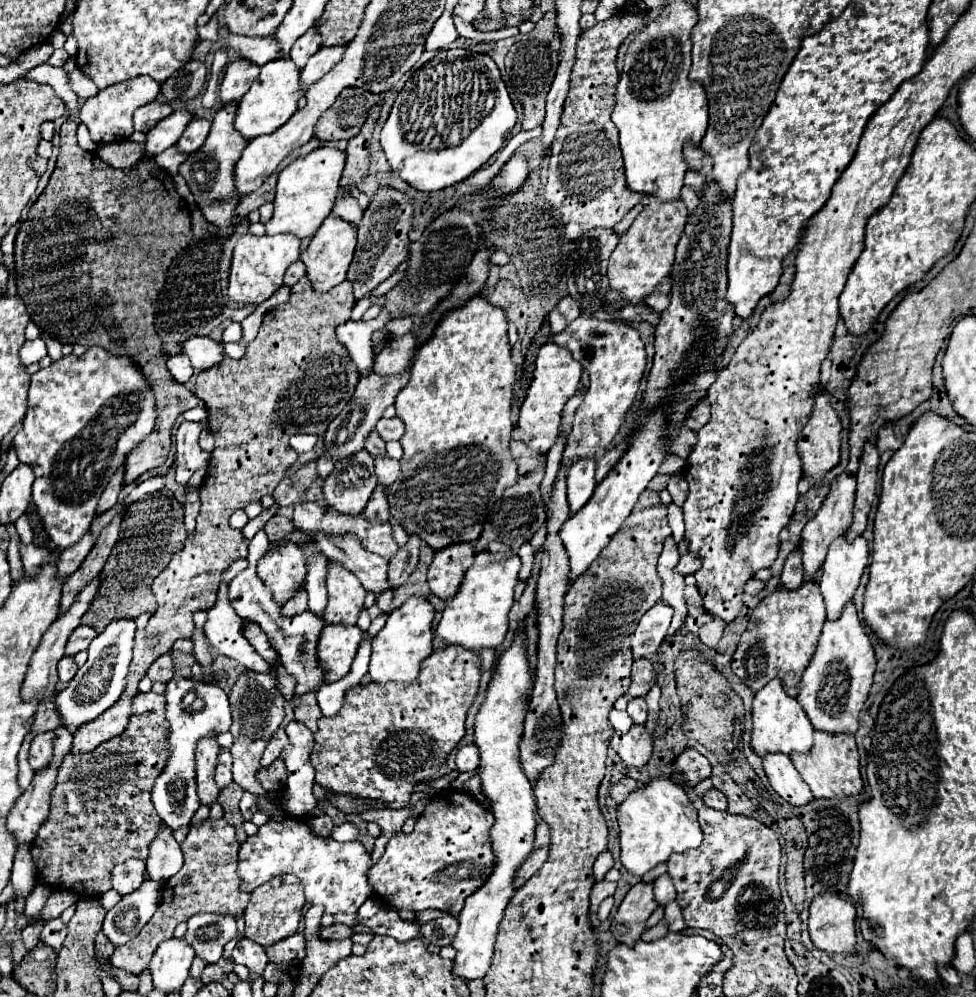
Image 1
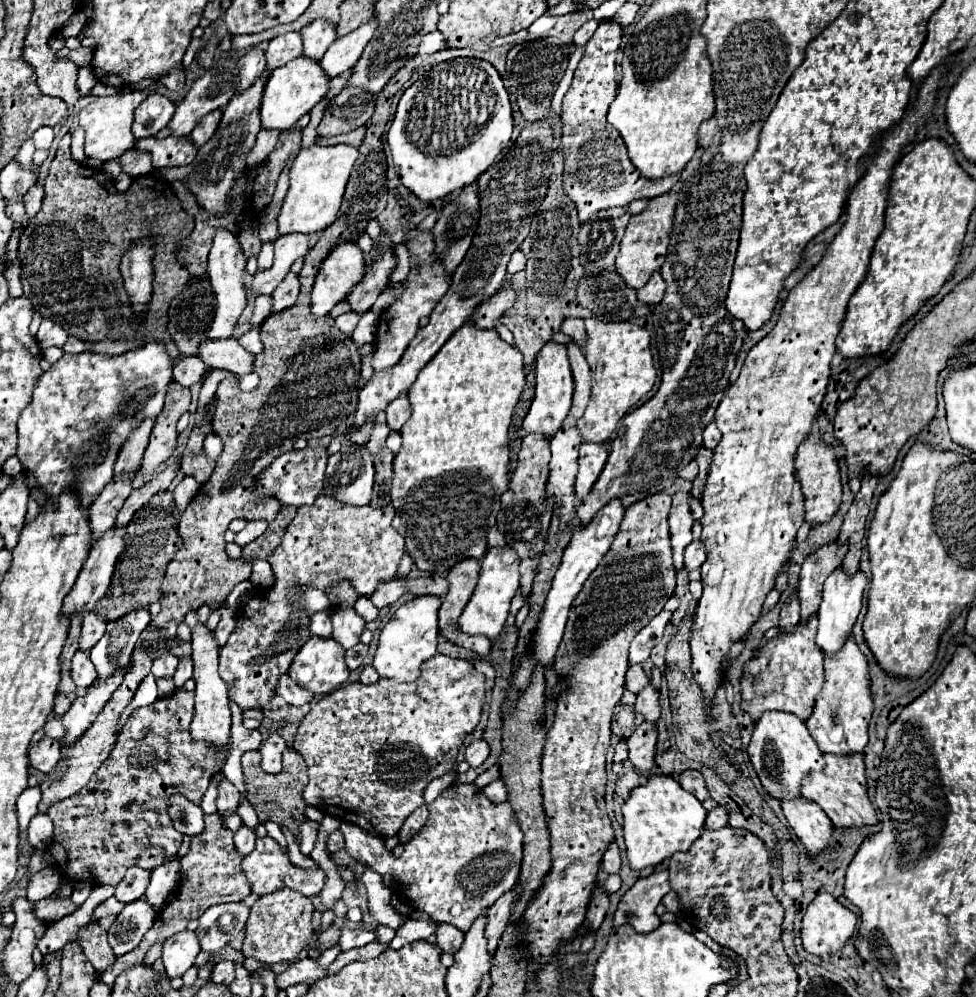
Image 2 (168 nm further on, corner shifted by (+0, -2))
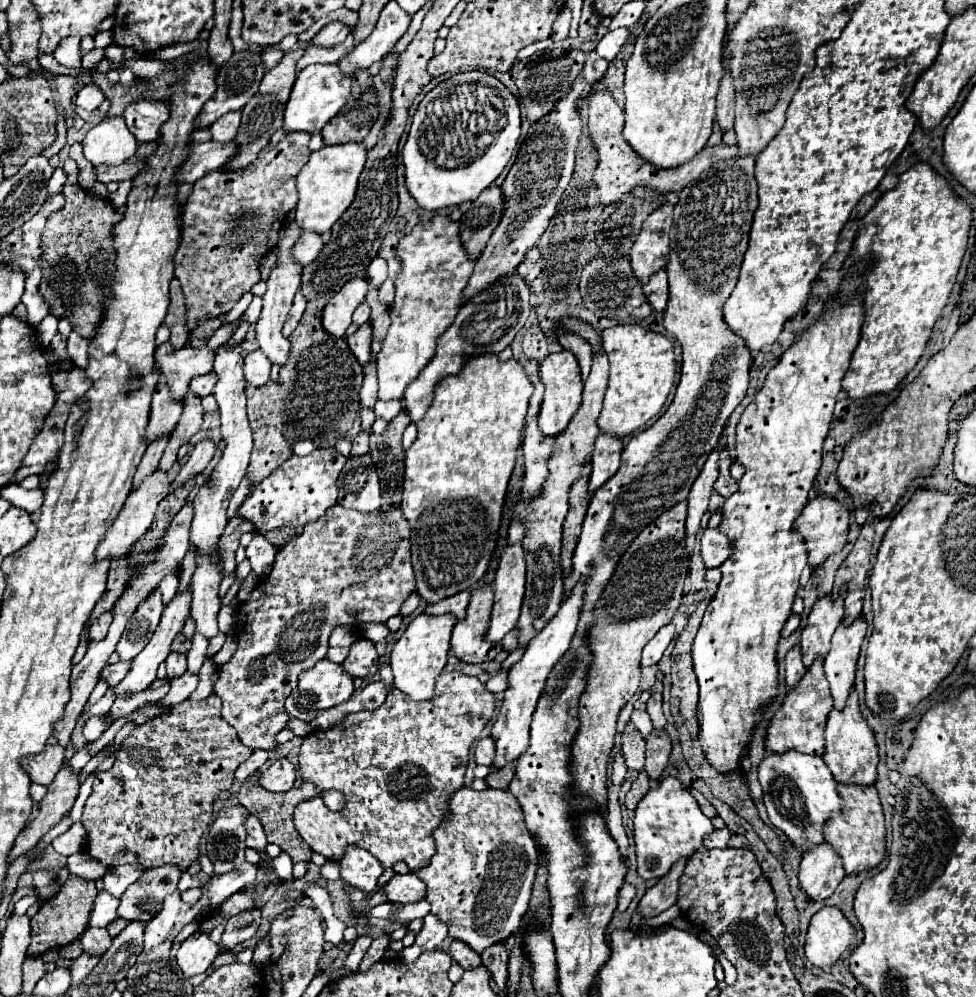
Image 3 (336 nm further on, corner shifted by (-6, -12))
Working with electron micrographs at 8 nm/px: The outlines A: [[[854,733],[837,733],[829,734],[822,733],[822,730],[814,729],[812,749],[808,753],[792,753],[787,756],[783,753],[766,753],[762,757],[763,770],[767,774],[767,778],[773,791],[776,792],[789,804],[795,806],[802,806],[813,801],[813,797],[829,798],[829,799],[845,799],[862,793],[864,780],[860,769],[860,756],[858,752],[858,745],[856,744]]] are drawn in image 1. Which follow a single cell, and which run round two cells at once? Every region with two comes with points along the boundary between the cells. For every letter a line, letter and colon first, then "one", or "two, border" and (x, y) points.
A: two, border (789, 756), (797, 772), (814, 796)

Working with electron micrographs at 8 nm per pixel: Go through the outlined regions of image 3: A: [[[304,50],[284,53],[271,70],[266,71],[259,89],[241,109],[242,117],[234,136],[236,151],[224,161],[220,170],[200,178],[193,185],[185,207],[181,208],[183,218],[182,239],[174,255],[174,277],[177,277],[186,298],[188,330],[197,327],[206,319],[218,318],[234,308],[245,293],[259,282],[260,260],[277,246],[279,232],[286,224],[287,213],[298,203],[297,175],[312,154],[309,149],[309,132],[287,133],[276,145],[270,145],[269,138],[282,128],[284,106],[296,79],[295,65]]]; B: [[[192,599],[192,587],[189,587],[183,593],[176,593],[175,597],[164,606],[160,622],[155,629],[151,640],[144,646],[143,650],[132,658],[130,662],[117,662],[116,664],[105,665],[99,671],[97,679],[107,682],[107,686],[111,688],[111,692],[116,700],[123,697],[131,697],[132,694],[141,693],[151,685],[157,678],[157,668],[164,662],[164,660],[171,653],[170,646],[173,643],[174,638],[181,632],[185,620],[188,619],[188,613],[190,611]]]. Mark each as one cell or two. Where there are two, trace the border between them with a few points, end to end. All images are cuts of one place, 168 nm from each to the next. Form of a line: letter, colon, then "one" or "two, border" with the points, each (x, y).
A: two, border (269, 145), (242, 169), (220, 169)
B: two, border (130, 662), (126, 673), (110, 687)

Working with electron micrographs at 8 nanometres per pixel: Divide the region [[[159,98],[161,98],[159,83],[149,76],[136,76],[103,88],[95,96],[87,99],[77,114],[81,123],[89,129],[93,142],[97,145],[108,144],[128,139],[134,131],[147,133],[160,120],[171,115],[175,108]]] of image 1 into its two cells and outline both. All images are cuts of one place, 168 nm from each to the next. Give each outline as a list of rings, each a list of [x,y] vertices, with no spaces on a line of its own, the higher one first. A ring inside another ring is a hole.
[[[136,76],[124,82],[103,88],[95,96],[87,99],[78,111],[81,123],[89,129],[90,137],[96,144],[108,144],[120,139],[128,139],[134,132],[134,112],[141,106],[161,98],[160,85],[149,76]]]
[[[155,99],[145,106],[137,109],[133,116],[134,131],[147,133],[152,130],[160,120],[171,115],[175,108],[162,99]]]

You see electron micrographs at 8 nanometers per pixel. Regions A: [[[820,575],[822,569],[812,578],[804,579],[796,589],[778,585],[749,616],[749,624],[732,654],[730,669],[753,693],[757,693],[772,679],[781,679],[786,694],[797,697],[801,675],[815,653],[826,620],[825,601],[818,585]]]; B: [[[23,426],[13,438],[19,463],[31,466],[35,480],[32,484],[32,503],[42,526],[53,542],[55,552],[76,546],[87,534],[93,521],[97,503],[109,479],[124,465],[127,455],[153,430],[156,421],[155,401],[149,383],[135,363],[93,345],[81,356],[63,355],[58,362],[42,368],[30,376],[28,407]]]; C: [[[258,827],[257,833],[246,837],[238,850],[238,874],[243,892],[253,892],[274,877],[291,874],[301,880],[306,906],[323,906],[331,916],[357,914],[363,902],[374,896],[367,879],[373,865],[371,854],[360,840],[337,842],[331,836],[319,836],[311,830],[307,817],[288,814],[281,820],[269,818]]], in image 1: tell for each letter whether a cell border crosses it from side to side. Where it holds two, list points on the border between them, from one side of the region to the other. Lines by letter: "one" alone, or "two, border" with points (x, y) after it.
A: one
B: one
C: one

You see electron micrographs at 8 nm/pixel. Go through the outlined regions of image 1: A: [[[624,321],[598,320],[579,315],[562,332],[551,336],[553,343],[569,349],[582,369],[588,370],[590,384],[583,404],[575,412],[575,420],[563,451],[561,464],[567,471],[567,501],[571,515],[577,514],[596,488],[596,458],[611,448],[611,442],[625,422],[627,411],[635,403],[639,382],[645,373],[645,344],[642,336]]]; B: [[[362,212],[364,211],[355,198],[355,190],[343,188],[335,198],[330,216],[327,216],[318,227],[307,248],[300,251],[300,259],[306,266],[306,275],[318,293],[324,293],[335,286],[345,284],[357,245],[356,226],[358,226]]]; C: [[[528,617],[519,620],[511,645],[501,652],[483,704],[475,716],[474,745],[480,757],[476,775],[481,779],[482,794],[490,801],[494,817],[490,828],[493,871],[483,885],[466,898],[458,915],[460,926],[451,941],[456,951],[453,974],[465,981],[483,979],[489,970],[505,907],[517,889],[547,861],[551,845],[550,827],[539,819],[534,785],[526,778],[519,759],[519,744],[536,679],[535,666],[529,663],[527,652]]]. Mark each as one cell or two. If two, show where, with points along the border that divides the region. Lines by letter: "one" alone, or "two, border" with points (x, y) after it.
A: two, border (595, 459), (578, 459), (567, 471)
B: two, border (330, 215), (342, 217), (355, 227)
C: two, border (539, 819), (534, 829), (532, 851), (524, 859), (514, 878), (513, 884), (517, 888)

